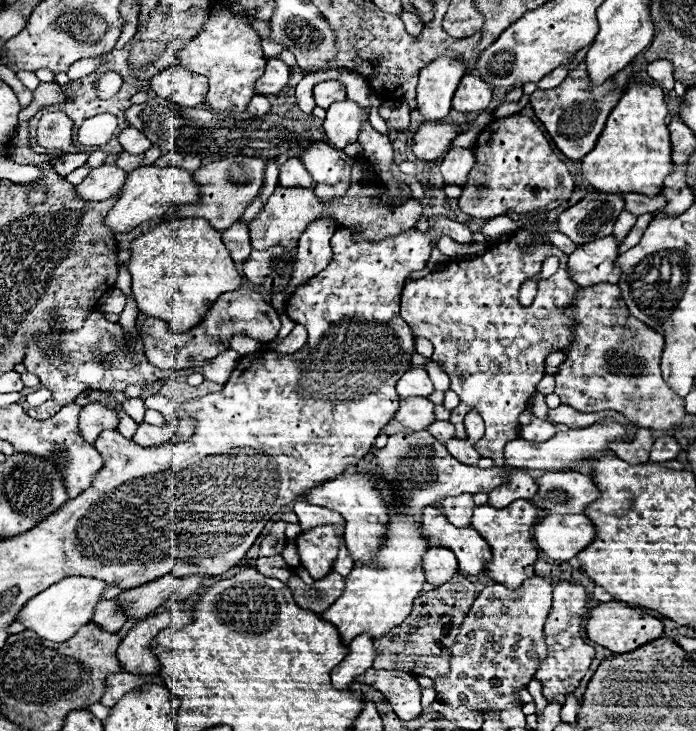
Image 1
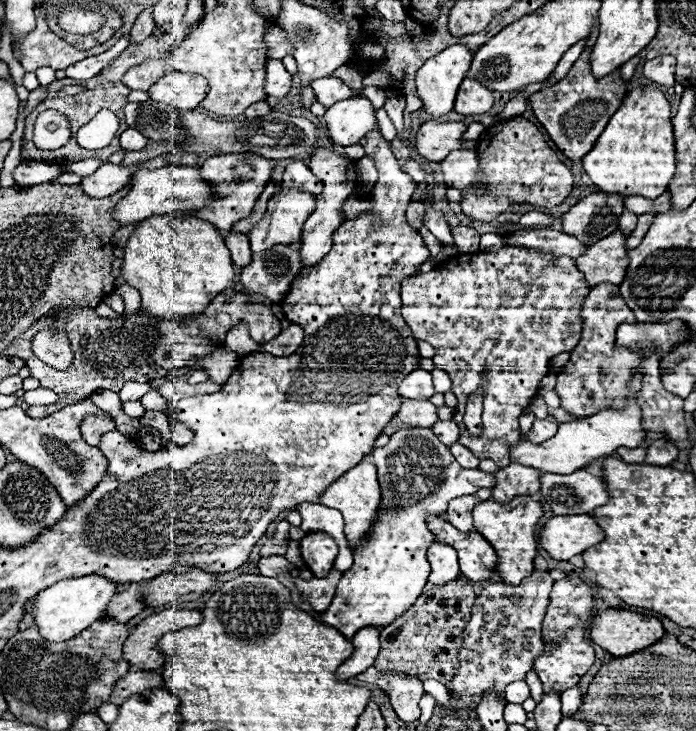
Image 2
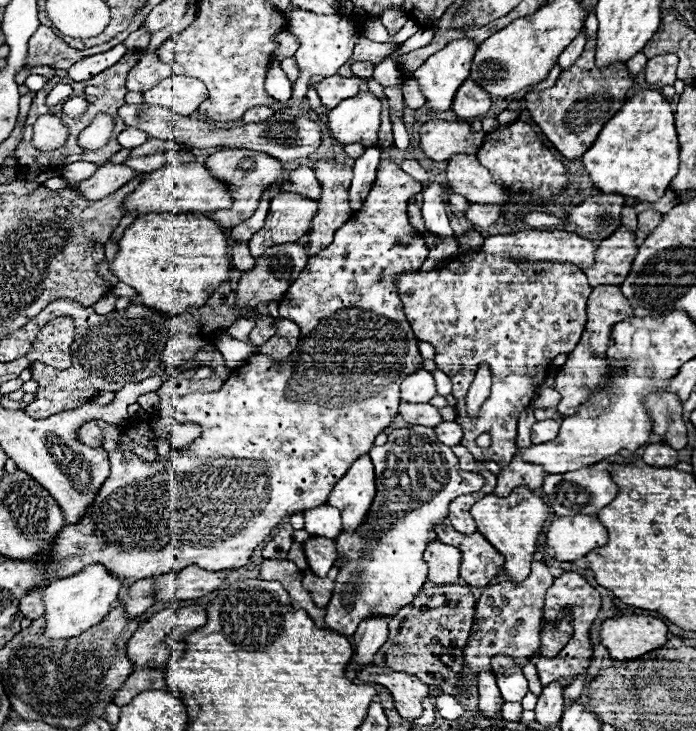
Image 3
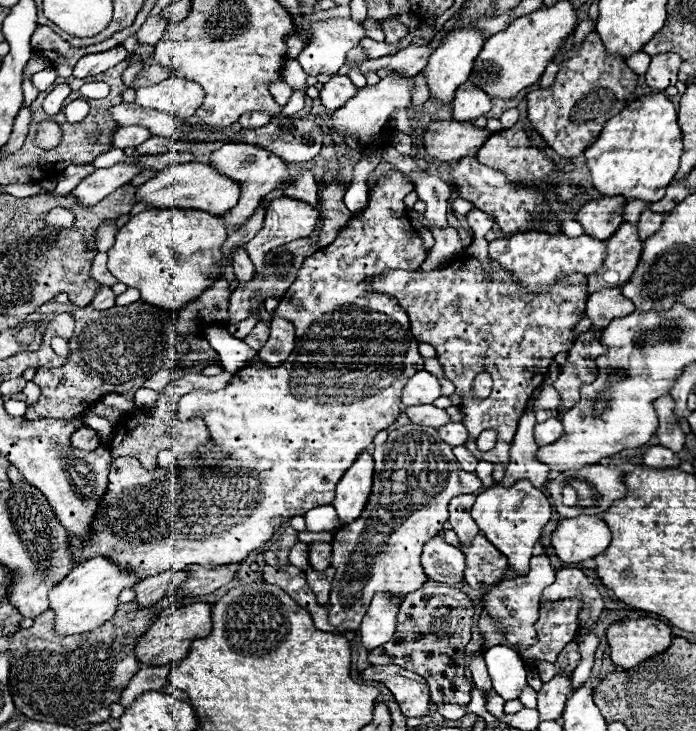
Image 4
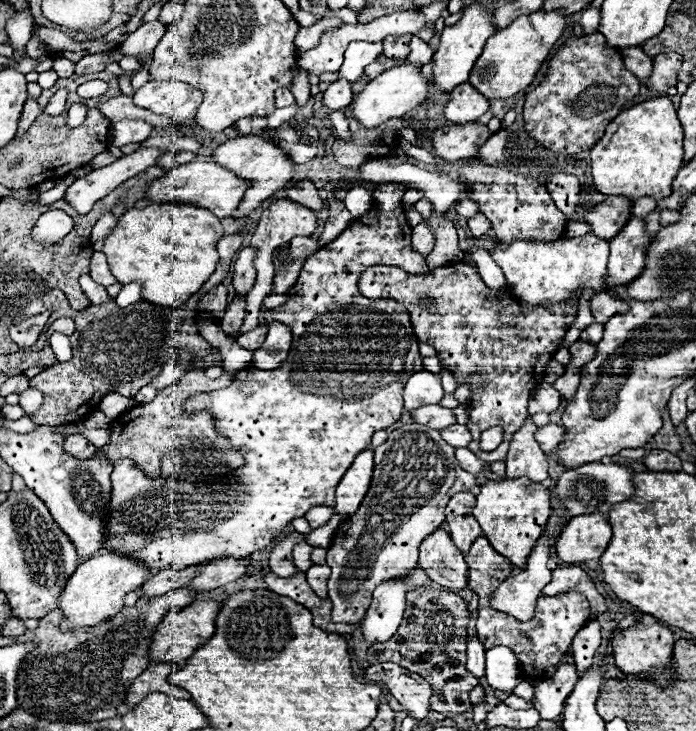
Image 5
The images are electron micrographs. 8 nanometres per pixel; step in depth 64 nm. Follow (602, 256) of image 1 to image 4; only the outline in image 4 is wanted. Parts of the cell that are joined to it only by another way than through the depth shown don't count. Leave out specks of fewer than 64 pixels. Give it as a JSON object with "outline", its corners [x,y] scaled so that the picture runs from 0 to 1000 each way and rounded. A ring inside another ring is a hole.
{"outline":[[[897,304],[891,317],[871,331],[871,356],[862,378],[851,378],[845,383],[845,399],[859,399],[865,394],[891,394],[897,391],[911,369],[917,367],[922,347],[922,328],[917,326],[914,306]]]}

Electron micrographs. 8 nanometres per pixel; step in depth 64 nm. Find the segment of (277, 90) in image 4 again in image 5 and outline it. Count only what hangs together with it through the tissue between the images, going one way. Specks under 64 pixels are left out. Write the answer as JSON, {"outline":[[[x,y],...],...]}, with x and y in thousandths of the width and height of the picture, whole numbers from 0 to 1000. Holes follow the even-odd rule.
{"outline":[[[399,120],[394,131],[397,131],[397,148],[408,148],[408,145],[417,145],[422,140],[422,131],[414,120]]]}

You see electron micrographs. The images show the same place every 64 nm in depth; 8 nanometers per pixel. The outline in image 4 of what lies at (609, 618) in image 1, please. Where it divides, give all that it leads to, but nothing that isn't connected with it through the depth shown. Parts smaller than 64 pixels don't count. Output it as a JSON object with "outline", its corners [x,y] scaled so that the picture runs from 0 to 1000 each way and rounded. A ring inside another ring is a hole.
{"outline":[[[940,845],[885,851],[871,862],[879,886],[876,900],[885,911],[902,917],[957,892],[966,881],[963,859]]]}

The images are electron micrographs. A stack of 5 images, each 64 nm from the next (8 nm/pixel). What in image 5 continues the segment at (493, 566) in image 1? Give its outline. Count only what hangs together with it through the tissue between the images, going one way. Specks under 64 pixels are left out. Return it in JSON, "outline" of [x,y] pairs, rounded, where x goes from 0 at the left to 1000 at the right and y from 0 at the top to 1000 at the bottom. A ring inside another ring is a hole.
{"outline":[[[756,651],[701,657],[690,665],[690,676],[684,679],[681,709],[693,720],[693,728],[710,752],[727,761],[739,774],[753,777],[753,766],[764,755],[779,722],[790,709],[790,673],[784,665],[764,659]]]}

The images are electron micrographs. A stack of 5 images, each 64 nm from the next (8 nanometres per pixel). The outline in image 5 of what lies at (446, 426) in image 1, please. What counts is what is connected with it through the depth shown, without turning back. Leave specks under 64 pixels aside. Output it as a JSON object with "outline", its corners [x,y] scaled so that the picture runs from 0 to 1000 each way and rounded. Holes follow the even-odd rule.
{"outline":[[[652,580],[652,583],[638,585],[635,596],[652,613],[667,613],[667,610],[672,610],[678,605],[678,594],[675,594],[675,588],[667,580]]]}

